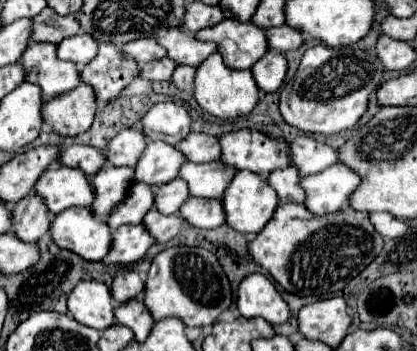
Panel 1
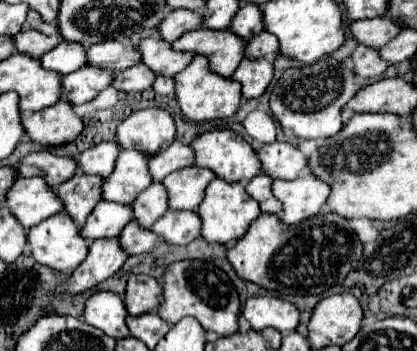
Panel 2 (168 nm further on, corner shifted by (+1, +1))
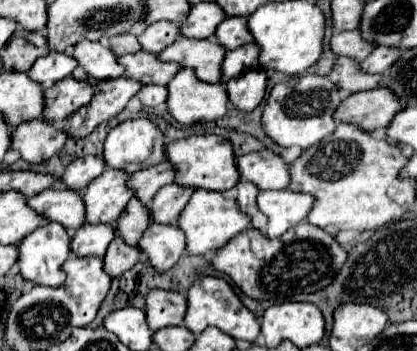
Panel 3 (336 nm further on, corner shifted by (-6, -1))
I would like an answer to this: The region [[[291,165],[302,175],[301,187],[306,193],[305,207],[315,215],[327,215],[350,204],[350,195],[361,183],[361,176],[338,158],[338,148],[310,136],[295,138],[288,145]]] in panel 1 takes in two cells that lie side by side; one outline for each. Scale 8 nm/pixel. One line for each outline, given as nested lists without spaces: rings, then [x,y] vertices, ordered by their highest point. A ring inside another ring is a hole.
[[[310,136],[295,138],[288,145],[291,165],[297,167],[298,174],[305,178],[319,173],[340,162],[338,148],[329,143],[318,141]]]
[[[339,162],[301,180],[306,193],[305,207],[315,215],[327,215],[350,204],[350,195],[361,183],[361,176]]]

